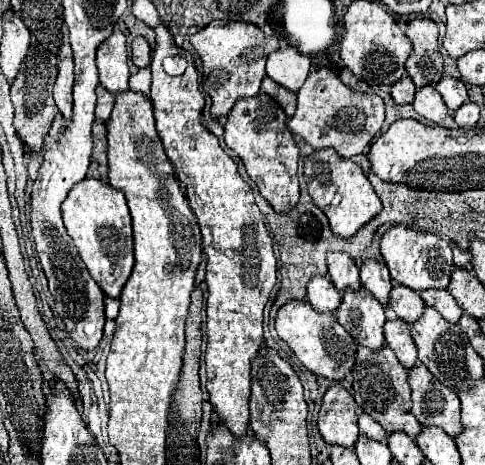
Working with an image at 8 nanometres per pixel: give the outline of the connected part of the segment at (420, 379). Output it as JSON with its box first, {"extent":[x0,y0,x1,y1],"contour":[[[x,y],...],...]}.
{"extent":[409,363,461,437],"contour":[[[417,363],[409,369],[409,385],[413,389],[413,415],[423,427],[439,427],[449,437],[457,437],[461,433],[461,403],[455,391],[433,379],[431,371]]]}

